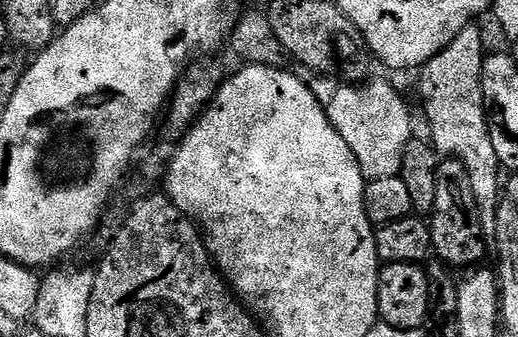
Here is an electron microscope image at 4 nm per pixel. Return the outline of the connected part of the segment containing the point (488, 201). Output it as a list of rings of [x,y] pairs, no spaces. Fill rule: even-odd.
[[[473,23],[452,38],[452,42],[436,58],[421,69],[422,108],[426,111],[425,123],[430,129],[430,140],[443,157],[464,162],[472,178],[472,190],[481,216],[482,233],[488,240],[494,239],[497,226],[498,172],[500,165],[496,146],[492,146],[490,121],[486,100],[482,96],[482,62],[488,49],[482,41],[479,25]]]

